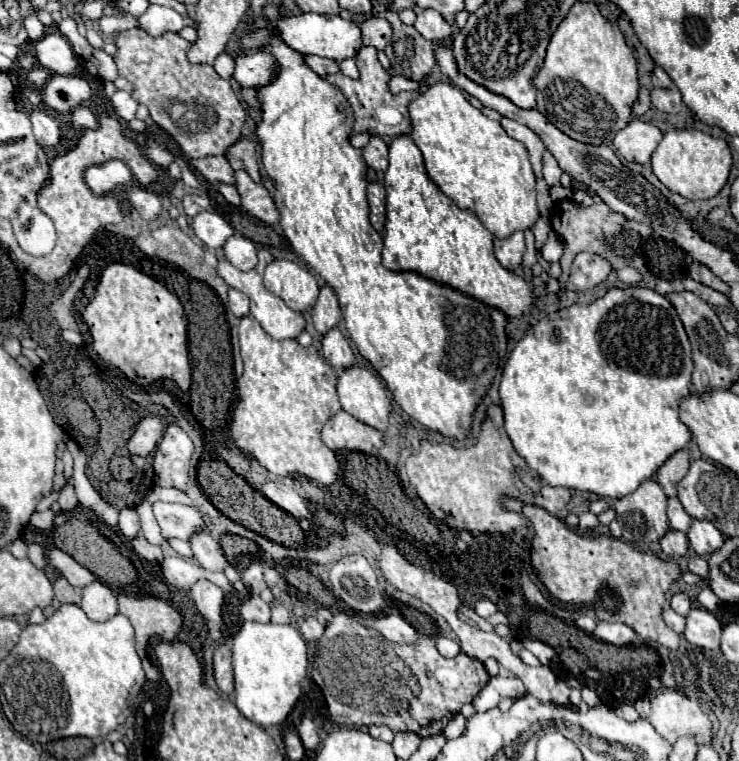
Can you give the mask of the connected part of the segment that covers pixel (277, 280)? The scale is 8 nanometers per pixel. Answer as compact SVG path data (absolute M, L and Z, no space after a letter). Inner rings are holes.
M273 260L267 264L263 284L269 292L277 294L291 310L305 312L313 308L319 286L311 272L291 260Z

